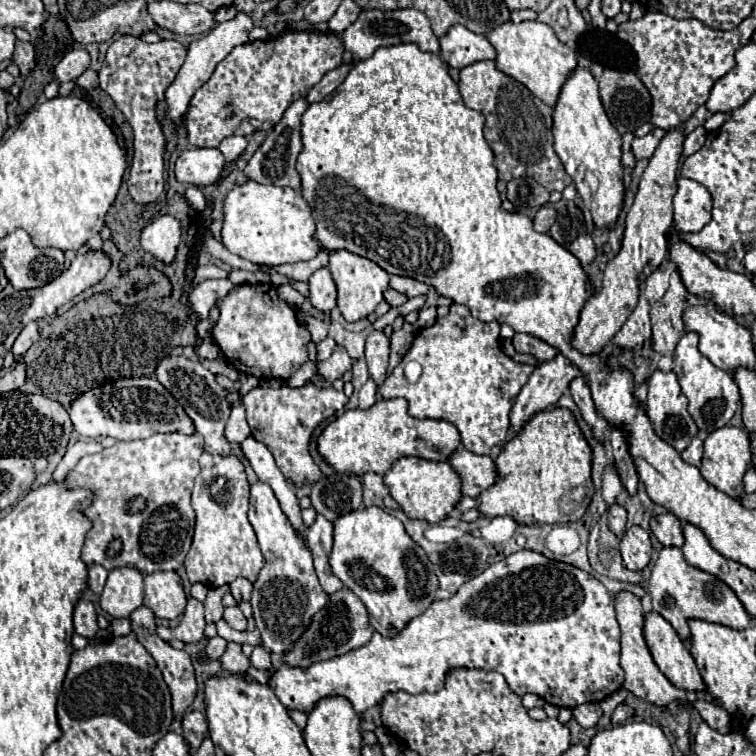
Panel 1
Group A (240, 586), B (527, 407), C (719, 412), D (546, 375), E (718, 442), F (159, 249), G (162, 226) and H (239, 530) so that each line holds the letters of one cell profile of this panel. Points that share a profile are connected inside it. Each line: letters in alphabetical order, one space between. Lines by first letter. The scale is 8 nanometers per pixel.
A
B D
C
E
F G
H

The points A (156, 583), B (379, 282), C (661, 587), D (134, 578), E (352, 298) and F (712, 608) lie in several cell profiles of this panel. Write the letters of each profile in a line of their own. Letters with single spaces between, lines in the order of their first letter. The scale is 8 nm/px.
A
B E
C F
D

